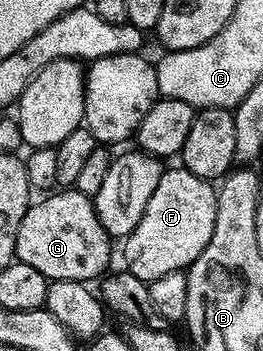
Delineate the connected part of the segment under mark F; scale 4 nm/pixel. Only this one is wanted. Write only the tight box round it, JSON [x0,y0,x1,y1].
[124,168,218,282]

